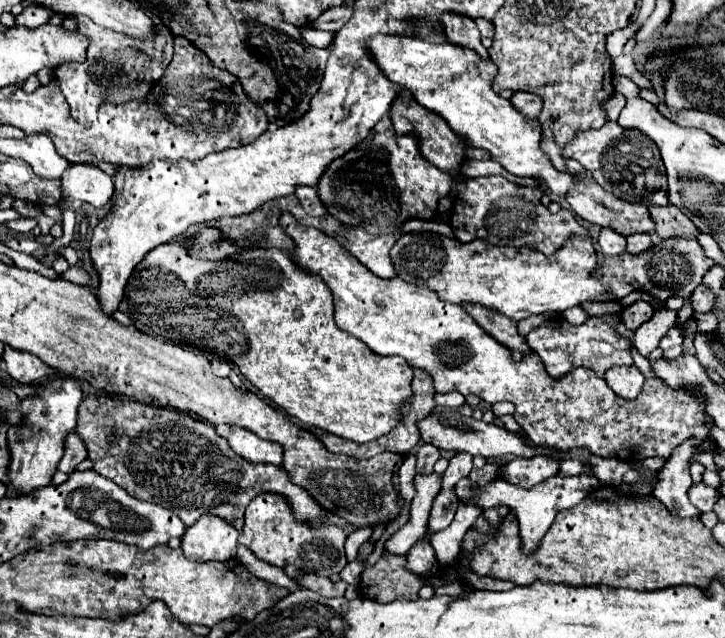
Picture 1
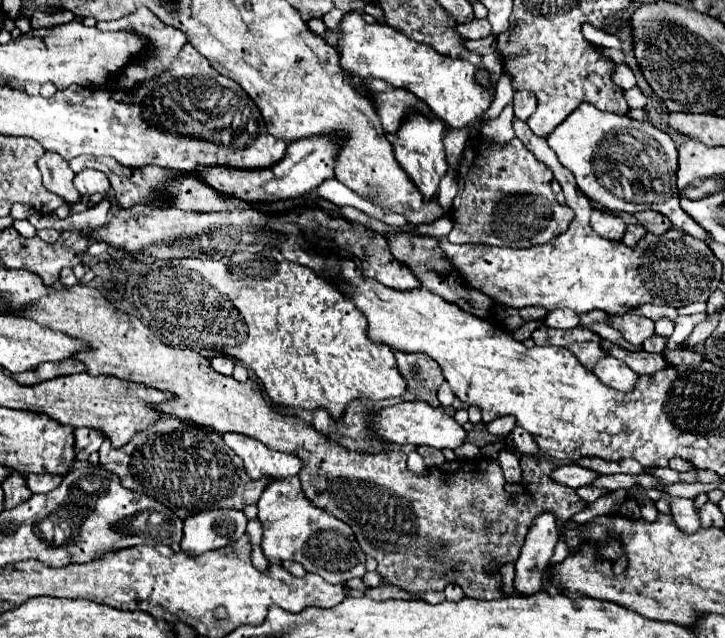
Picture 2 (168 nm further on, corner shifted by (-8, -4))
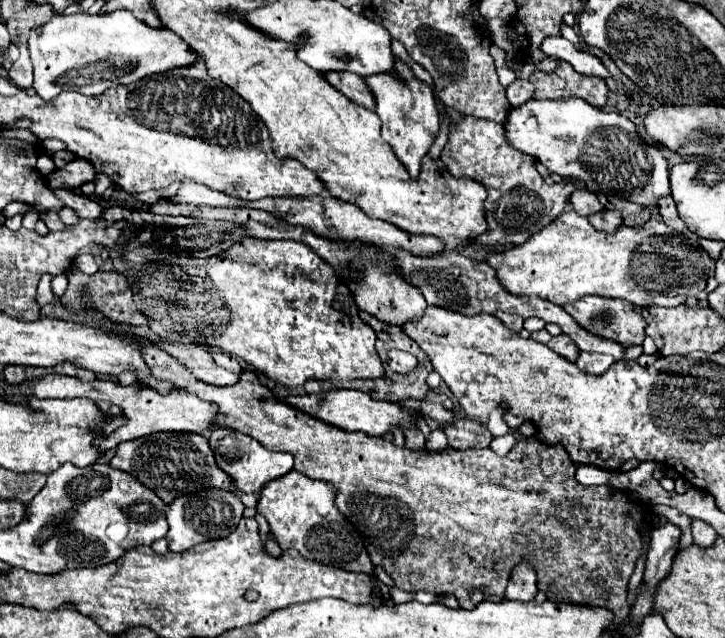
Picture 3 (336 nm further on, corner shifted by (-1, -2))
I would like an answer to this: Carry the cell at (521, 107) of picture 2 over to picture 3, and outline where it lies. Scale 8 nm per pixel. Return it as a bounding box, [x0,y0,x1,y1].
[507,79,533,107]

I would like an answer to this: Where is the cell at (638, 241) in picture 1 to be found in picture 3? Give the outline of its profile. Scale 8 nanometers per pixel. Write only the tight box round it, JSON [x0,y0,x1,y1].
[589,211,623,233]

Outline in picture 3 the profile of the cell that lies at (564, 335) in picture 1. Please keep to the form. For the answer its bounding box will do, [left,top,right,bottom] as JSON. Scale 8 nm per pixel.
[531,329,579,363]

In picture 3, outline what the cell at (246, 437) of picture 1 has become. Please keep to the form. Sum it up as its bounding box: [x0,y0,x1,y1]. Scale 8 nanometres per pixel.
[209,429,293,493]

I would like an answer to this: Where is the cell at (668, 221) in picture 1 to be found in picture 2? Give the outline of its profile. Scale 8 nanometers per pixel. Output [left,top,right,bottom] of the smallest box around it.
[632,211,672,235]

